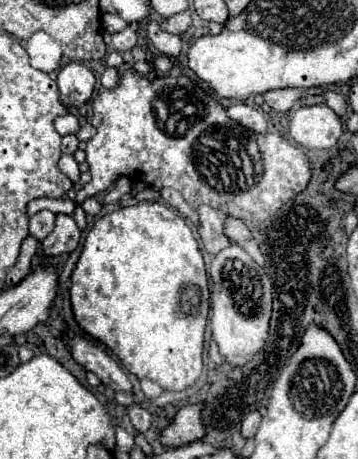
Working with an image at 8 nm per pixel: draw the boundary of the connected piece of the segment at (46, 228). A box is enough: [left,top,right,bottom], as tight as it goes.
[29,211,55,241]

